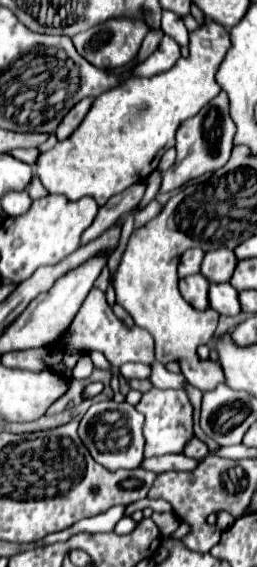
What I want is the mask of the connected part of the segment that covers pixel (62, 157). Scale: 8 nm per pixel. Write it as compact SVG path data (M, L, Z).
M208 20L190 32L190 54L180 58L170 70L150 78L130 78L120 88L98 96L74 134L40 154L36 176L44 188L50 194L64 194L70 200L90 196L98 206L104 206L108 198L152 174L162 154L174 146L178 126L196 116L222 90L214 74L228 48L228 30Z

